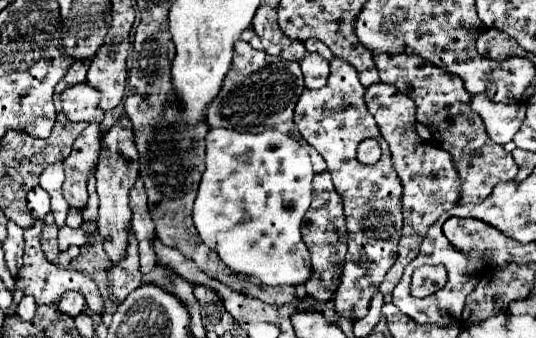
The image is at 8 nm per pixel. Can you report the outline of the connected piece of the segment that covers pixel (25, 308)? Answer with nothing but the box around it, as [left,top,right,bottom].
[17,296,37,320]

